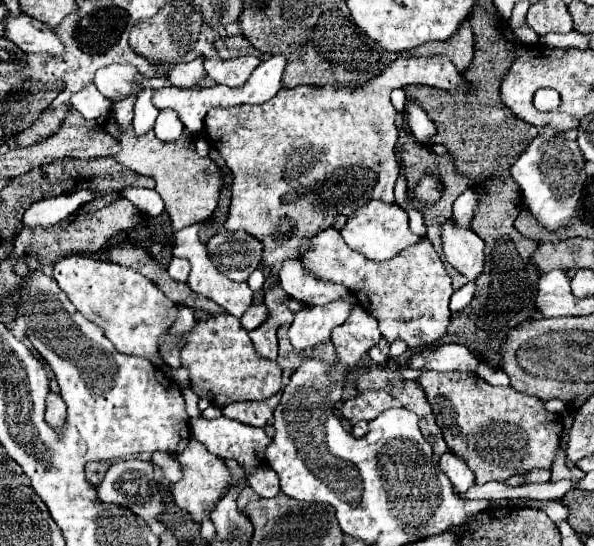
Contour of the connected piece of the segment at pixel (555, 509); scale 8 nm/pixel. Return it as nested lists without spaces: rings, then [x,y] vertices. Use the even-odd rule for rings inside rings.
[[[546,502],[546,504],[528,504],[528,506],[534,506],[534,508],[540,508],[544,510],[552,522],[562,522],[562,520],[568,520],[568,508],[562,506],[562,504],[556,504],[556,502]]]

